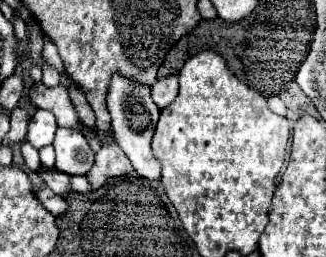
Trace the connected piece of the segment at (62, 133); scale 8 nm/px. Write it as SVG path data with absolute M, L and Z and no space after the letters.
M57 127L53 141L57 159L55 167L67 175L87 175L93 167L93 151L87 139L77 129Z

